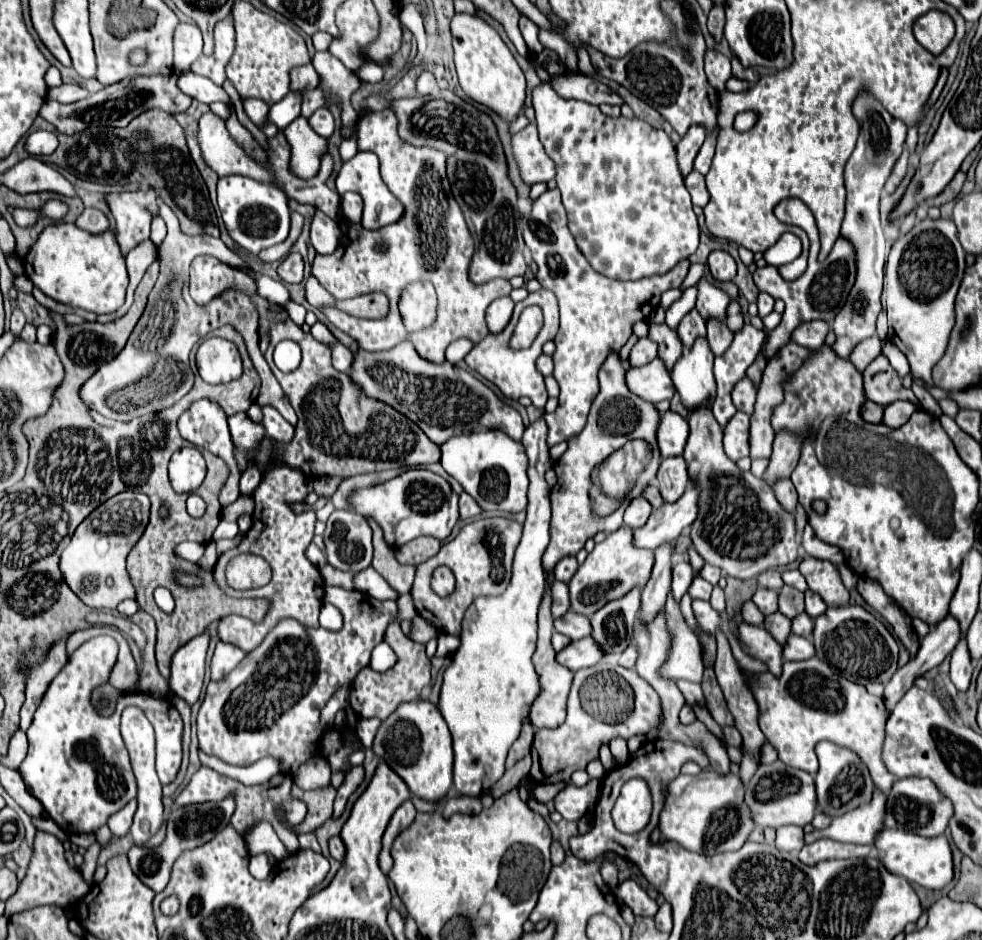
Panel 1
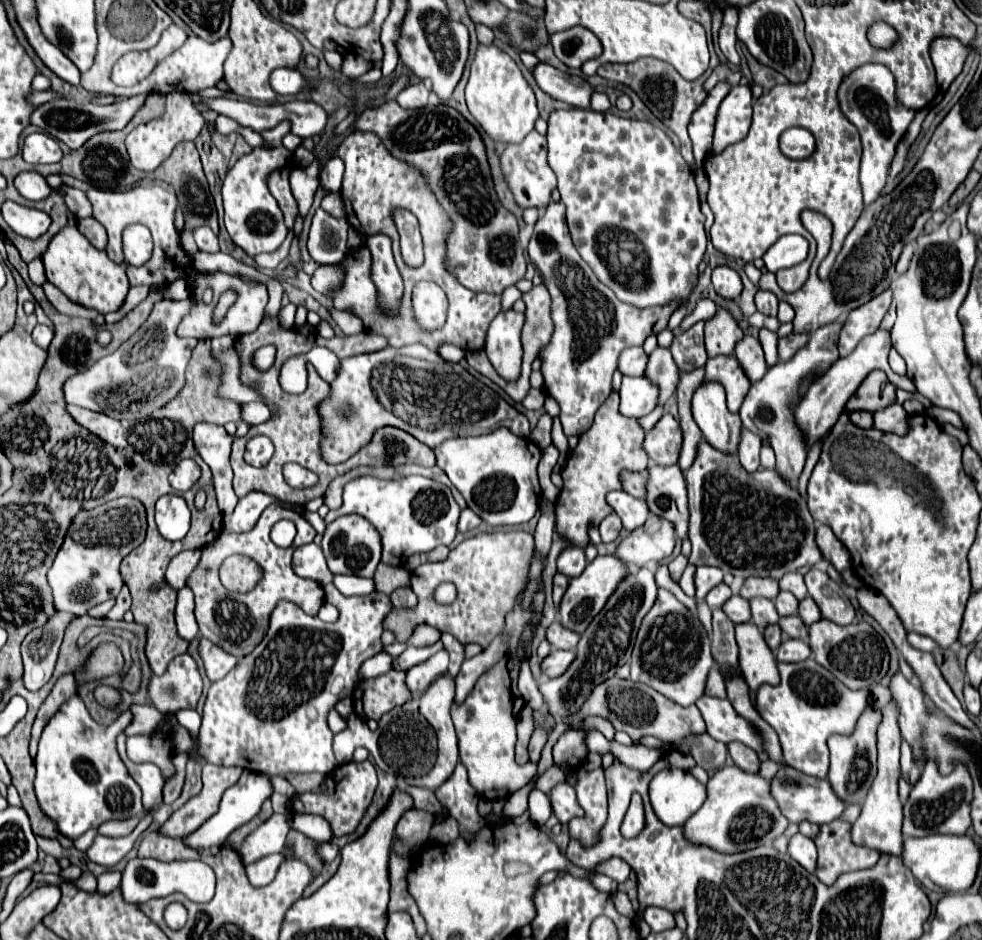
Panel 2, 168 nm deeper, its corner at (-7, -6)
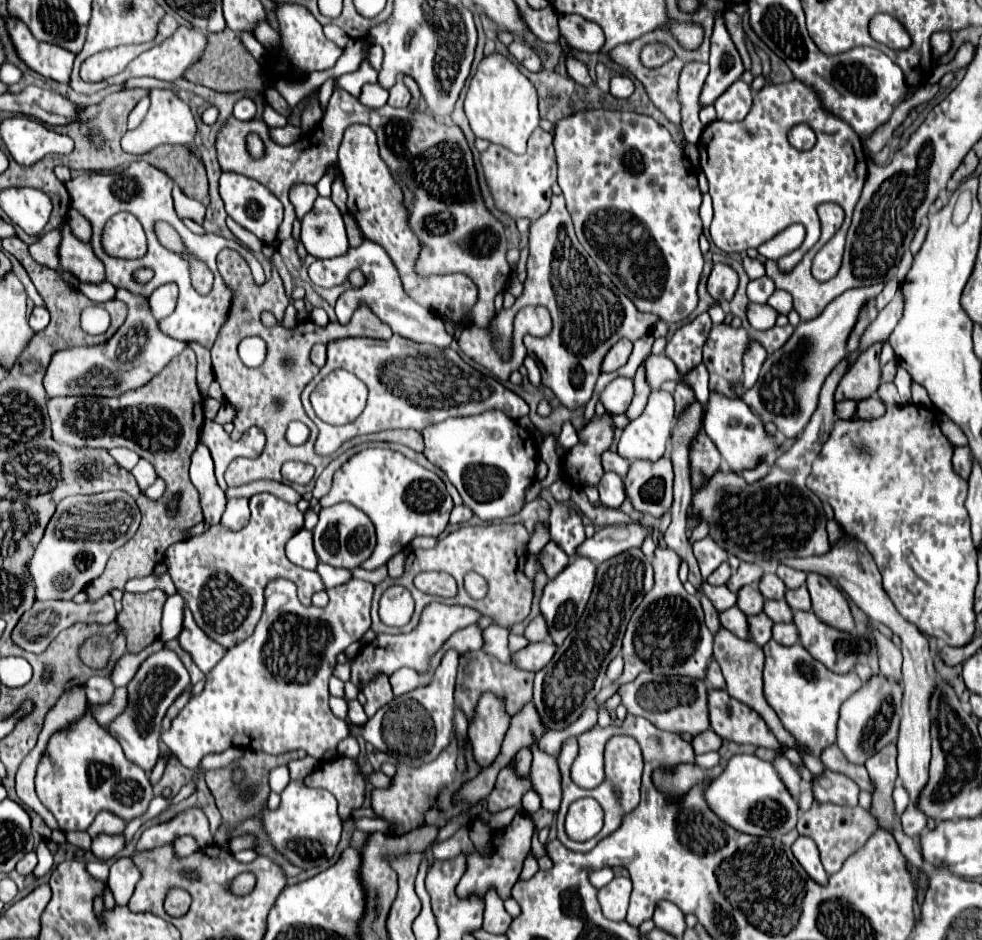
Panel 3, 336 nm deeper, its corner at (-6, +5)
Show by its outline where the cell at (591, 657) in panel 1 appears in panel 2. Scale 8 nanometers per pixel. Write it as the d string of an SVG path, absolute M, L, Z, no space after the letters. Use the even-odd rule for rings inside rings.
M550 651L550 655L540 663L540 671L546 677L558 677L560 673L564 673L564 669L568 669L572 657L576 657L574 651Z

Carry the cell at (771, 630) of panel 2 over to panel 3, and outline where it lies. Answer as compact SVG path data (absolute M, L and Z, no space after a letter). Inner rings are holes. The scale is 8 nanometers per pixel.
M763 612L759 616L751 616L749 618L749 632L751 632L751 638L755 644L759 646L765 646L769 640L771 640L771 628L773 628L773 622L771 618L767 618Z

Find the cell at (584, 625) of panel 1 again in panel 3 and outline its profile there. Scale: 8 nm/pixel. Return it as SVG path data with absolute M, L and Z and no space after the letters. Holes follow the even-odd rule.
M539 614L537 618L531 620L531 624L525 630L525 638L529 642L541 642L547 640L547 622L543 622L543 616Z

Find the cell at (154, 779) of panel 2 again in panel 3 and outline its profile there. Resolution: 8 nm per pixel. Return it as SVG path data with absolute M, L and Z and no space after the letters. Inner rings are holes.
M167 648L151 654L141 668L137 670L135 678L127 684L129 692L129 704L125 712L109 724L109 732L119 740L127 760L135 762L139 768L143 768L147 774L153 770L153 766L159 760L159 748L157 740L161 734L161 720L167 712L167 708L173 704L173 700L183 694L191 686L189 672L179 660L179 656Z

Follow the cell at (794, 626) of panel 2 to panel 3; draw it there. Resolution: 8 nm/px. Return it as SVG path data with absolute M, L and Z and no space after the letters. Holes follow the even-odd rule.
M767 600L763 612L773 622L793 622L793 610L791 610L791 606L787 606L785 600Z

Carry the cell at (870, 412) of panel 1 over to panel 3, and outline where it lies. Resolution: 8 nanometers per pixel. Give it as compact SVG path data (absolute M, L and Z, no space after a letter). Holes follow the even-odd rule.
M843 400L835 404L835 414L839 418L853 418L855 410L857 410L857 402L851 402L851 400Z

